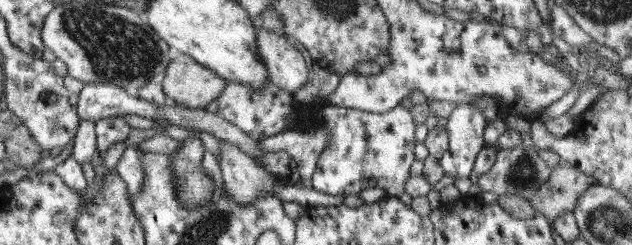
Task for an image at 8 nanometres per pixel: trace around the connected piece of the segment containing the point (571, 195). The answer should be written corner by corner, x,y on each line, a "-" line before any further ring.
560,159
559,165
552,169
549,181
545,181
545,185
528,201
535,211
553,221
561,213
573,212
577,199
596,184
597,180
591,174

